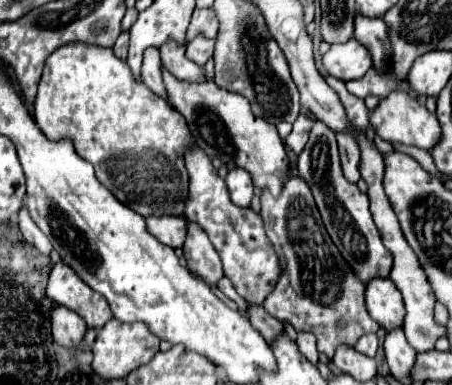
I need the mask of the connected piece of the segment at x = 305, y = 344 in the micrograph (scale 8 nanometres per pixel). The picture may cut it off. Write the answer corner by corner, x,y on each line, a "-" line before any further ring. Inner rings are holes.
299,333
297,345
299,345
299,351
303,353
303,357
307,355
307,359
309,359
313,365
317,365
319,353
317,353
317,347
315,347
315,335
313,335
313,333

